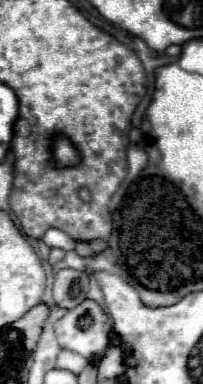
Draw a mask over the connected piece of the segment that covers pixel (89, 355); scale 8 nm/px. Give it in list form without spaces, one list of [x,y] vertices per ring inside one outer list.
[[[87,299],[55,321],[53,331],[63,349],[75,351],[85,359],[95,359],[107,349],[111,319],[97,301]]]

